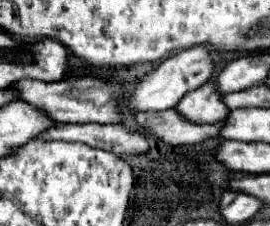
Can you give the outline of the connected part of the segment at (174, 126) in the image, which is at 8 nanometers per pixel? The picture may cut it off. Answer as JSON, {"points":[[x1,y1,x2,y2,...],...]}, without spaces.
{"points":[[175,110,137,112,135,120,137,120,139,130,147,134,155,134,161,142,169,146,197,144,207,138,219,138,219,130,221,130,221,122,197,126,197,124,183,120]]}

